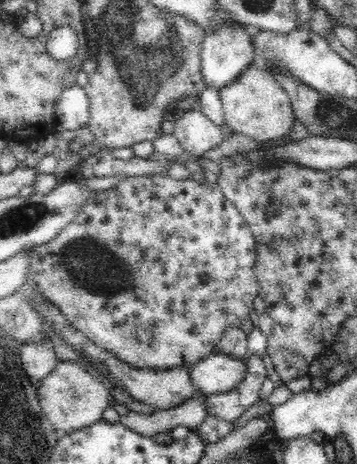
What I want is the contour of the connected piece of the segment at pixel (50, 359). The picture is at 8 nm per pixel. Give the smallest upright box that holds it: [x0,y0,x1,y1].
[20,338,59,389]

